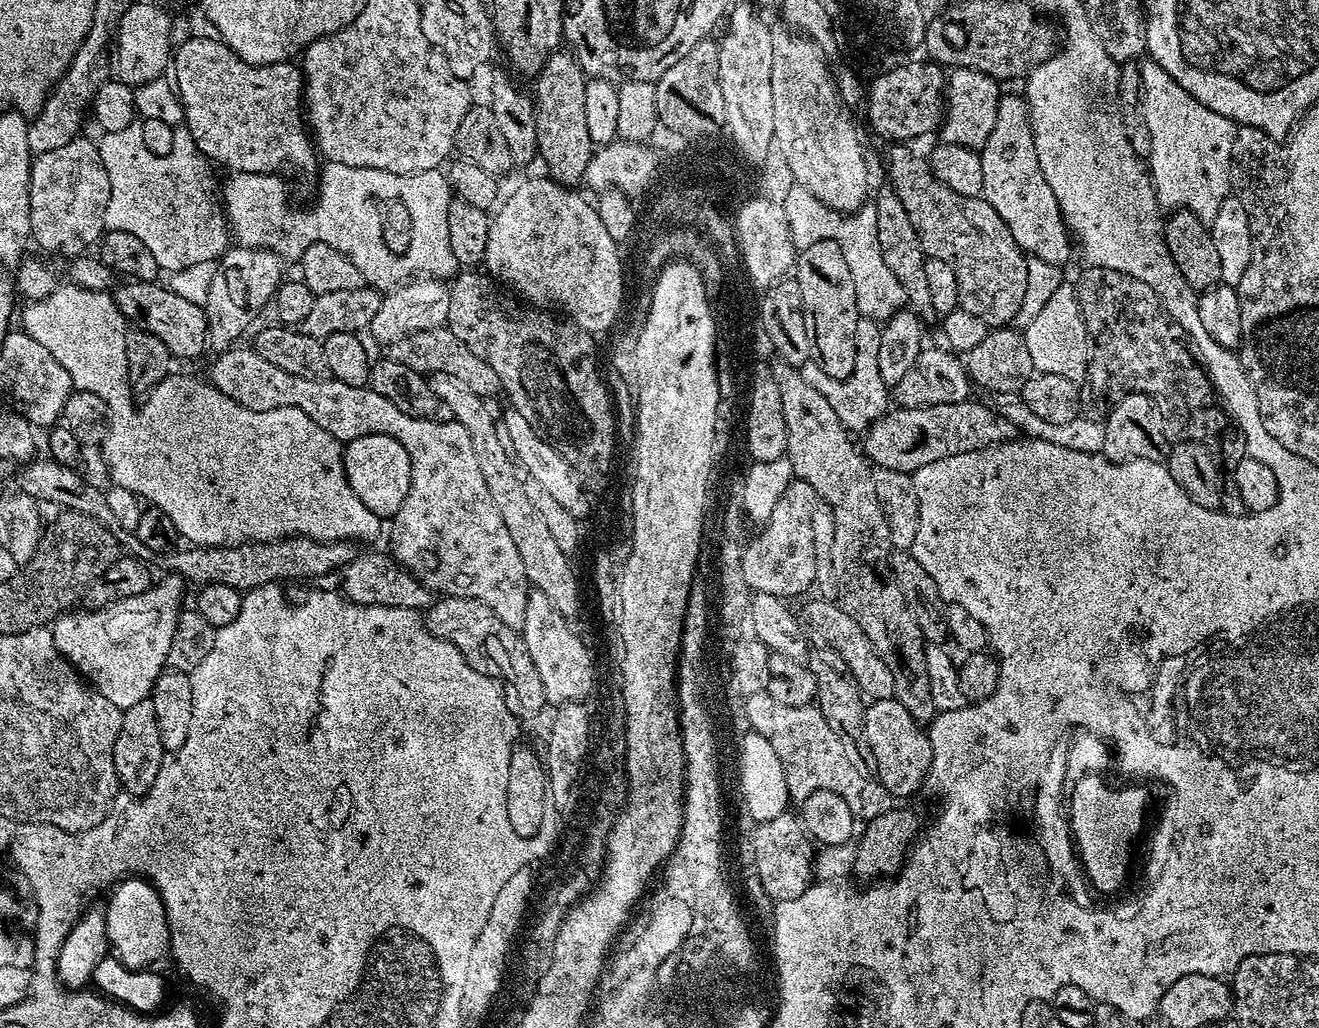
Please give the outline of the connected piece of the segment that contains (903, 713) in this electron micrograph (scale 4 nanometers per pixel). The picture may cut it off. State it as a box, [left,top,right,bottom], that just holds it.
[862,700,932,798]

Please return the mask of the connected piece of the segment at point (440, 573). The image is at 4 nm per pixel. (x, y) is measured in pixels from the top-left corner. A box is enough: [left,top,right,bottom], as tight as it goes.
[210,346,530,630]

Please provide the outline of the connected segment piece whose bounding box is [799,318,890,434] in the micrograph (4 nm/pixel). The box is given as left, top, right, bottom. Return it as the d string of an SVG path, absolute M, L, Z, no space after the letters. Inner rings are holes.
M862 318L858 322L858 330L854 334L856 357L850 378L845 380L830 378L830 374L826 374L826 370L822 370L822 366L818 366L815 362L799 365L800 377L806 382L810 382L810 386L814 386L814 390L818 390L818 394L822 394L822 398L826 398L826 402L830 402L834 414L838 414L844 427L852 434L856 434L856 432L860 434L871 428L872 423L883 418L890 408L888 405L888 400L890 404L890 386L886 382L882 382L882 374L878 370L880 330L881 325L875 320Z

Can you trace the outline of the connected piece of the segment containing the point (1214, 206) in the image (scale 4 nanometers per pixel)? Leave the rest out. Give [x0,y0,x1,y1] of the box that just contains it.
[1140,58,1237,222]

